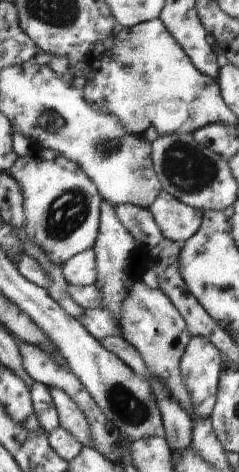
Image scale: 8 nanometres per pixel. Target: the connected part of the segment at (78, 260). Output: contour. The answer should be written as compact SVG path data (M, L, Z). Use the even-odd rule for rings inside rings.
M93 248L73 255L61 265L64 279L68 284L79 286L95 285L96 258Z

